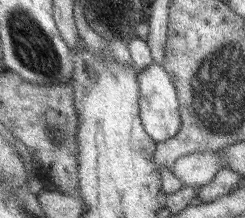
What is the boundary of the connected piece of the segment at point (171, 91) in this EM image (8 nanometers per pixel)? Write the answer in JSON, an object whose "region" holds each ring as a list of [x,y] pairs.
{"region":[[[151,64],[137,71],[137,85],[138,115],[143,132],[155,144],[171,139],[179,129],[180,116],[175,89],[171,80],[169,80],[169,76],[167,76],[161,65]]]}

